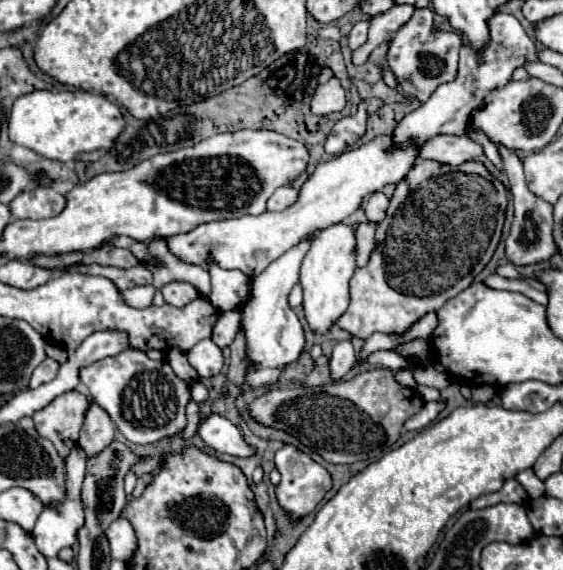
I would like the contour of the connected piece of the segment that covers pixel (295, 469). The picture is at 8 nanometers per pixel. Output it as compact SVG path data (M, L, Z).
M284 445L276 453L274 461L276 461L276 467L278 467L280 475L282 475L282 481L276 487L276 499L278 499L280 507L284 509L284 513L290 515L292 521L300 521L304 515L308 515L308 513L312 513L316 509L316 505L318 505L316 491L318 493L330 491L332 477L330 477L330 473L322 465L318 465L316 461L312 461L306 453L302 453L294 445Z

